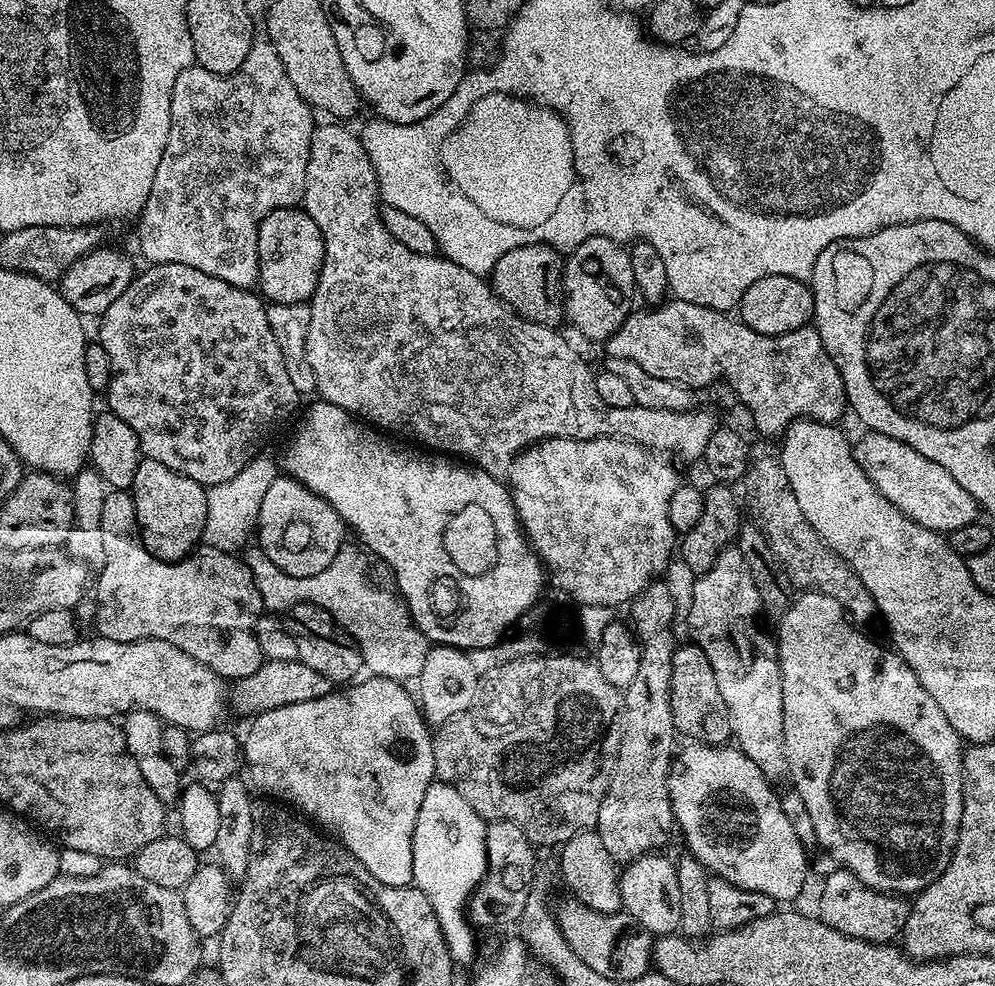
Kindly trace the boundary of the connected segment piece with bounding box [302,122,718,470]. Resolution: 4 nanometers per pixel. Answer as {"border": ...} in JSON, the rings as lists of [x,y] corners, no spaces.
{"border":[[[328,122],[328,123],[332,123],[332,124],[323,124],[323,123],[321,123],[321,124],[320,124],[320,125],[319,125],[319,127],[317,127],[317,129],[316,129],[316,133],[314,133],[314,135],[312,135],[312,145],[311,145],[311,146],[310,146],[310,162],[306,162],[306,190],[305,190],[305,191],[304,191],[304,199],[303,199],[303,201],[302,201],[302,207],[303,207],[303,209],[304,209],[304,211],[305,211],[305,212],[308,212],[308,213],[309,213],[309,214],[310,214],[310,218],[314,218],[314,222],[318,222],[318,230],[322,230],[322,238],[323,238],[323,239],[324,239],[324,261],[323,261],[323,262],[322,262],[322,270],[321,270],[321,271],[320,271],[320,281],[319,281],[319,282],[318,282],[318,286],[317,286],[317,287],[316,287],[316,293],[315,293],[315,294],[313,294],[313,296],[312,296],[312,299],[311,299],[311,301],[310,301],[310,303],[311,303],[311,306],[312,306],[312,309],[311,309],[311,310],[310,310],[310,326],[309,326],[309,327],[308,327],[308,333],[307,333],[307,334],[306,334],[306,358],[307,358],[307,359],[308,359],[308,361],[309,361],[309,362],[310,362],[310,370],[314,370],[314,378],[315,378],[315,379],[316,379],[316,392],[317,392],[317,393],[319,393],[319,395],[321,395],[321,394],[322,394],[322,395],[324,395],[324,396],[321,396],[321,397],[323,397],[323,399],[324,399],[324,400],[325,400],[325,401],[327,401],[327,403],[330,403],[330,404],[333,404],[333,405],[334,405],[334,406],[338,406],[338,407],[339,407],[339,408],[341,408],[341,409],[342,409],[342,410],[346,410],[346,411],[347,411],[347,412],[351,412],[351,413],[352,413],[352,415],[353,415],[353,416],[355,416],[355,417],[357,417],[357,418],[359,418],[359,419],[361,419],[361,420],[363,420],[363,421],[365,421],[365,422],[367,422],[367,423],[368,423],[368,424],[369,424],[369,425],[372,425],[372,426],[375,426],[375,427],[376,427],[376,428],[377,428],[377,429],[380,429],[380,430],[383,430],[383,431],[384,431],[384,432],[385,432],[385,433],[388,433],[388,434],[393,434],[393,433],[392,433],[392,432],[397,432],[397,434],[398,434],[398,435],[400,435],[400,436],[405,436],[405,438],[406,438],[406,439],[408,439],[408,440],[417,440],[417,442],[418,442],[418,443],[420,443],[420,444],[417,444],[417,445],[420,445],[420,446],[423,446],[423,447],[424,447],[424,448],[425,448],[425,449],[428,449],[428,450],[435,450],[435,451],[436,451],[436,452],[437,452],[437,453],[440,453],[440,454],[451,454],[451,455],[452,455],[452,456],[453,456],[453,457],[456,457],[456,458],[463,458],[463,459],[464,459],[464,460],[465,460],[465,461],[468,461],[468,462],[471,462],[471,463],[472,463],[472,464],[473,464],[473,465],[476,465],[476,466],[479,466],[479,467],[481,467],[481,468],[483,468],[483,469],[485,469],[485,470],[492,470],[492,469],[495,469],[495,467],[494,467],[494,466],[495,466],[495,464],[496,464],[496,460],[508,460],[508,459],[509,459],[509,460],[508,460],[508,461],[511,461],[511,460],[512,460],[512,459],[513,459],[513,458],[515,458],[515,457],[517,457],[517,456],[519,456],[519,455],[520,455],[520,453],[521,453],[521,452],[523,452],[523,451],[524,451],[524,449],[525,449],[525,448],[531,448],[531,447],[532,447],[532,445],[534,445],[534,444],[539,444],[539,443],[540,443],[540,441],[542,441],[542,440],[549,440],[549,439],[550,439],[550,438],[554,438],[554,437],[555,437],[555,436],[557,436],[557,437],[558,437],[558,438],[570,438],[570,437],[571,437],[571,436],[572,436],[572,437],[573,437],[573,438],[574,438],[574,439],[575,439],[575,440],[589,440],[589,439],[590,439],[590,438],[598,438],[598,437],[599,437],[599,436],[616,436],[616,437],[618,437],[618,439],[619,439],[619,440],[633,440],[633,442],[635,442],[635,443],[636,443],[636,444],[643,444],[643,445],[644,445],[644,447],[645,447],[645,448],[647,448],[647,449],[649,449],[649,450],[651,450],[651,451],[653,451],[653,452],[658,452],[658,453],[661,453],[661,454],[667,454],[667,455],[668,455],[668,456],[669,456],[669,457],[672,457],[672,456],[677,456],[677,458],[676,458],[676,457],[672,457],[672,458],[675,458],[675,459],[676,459],[676,460],[677,460],[677,461],[680,461],[680,460],[696,460],[696,461],[699,461],[699,460],[700,460],[700,459],[701,459],[701,457],[703,457],[703,455],[704,455],[704,451],[705,451],[705,450],[706,450],[706,442],[710,442],[710,434],[714,434],[714,430],[715,430],[715,429],[716,429],[716,427],[717,427],[717,426],[718,426],[718,420],[716,420],[716,416],[717,416],[717,413],[716,413],[716,412],[715,412],[715,411],[713,411],[713,409],[712,409],[712,408],[711,408],[711,407],[708,407],[708,406],[700,406],[700,407],[697,407],[697,408],[696,408],[696,409],[695,409],[695,410],[693,410],[693,411],[690,411],[690,412],[671,412],[671,411],[670,411],[670,410],[650,410],[650,409],[649,409],[649,408],[637,408],[637,407],[635,407],[635,406],[633,406],[633,407],[631,407],[631,408],[623,408],[623,407],[622,407],[622,406],[606,406],[606,402],[602,402],[602,398],[598,398],[598,386],[597,386],[597,385],[596,385],[596,378],[595,378],[595,375],[594,375],[594,372],[593,372],[593,369],[591,369],[591,370],[590,370],[590,369],[588,369],[588,364],[587,364],[587,362],[586,362],[586,361],[584,361],[584,360],[583,360],[583,358],[582,358],[582,357],[580,357],[580,356],[579,356],[579,354],[578,354],[578,353],[576,353],[576,352],[575,352],[575,350],[574,350],[574,349],[572,349],[572,348],[571,348],[571,346],[570,346],[570,345],[568,345],[568,344],[567,344],[567,342],[566,342],[566,341],[564,341],[564,340],[563,340],[563,338],[562,338],[562,337],[560,337],[560,336],[559,336],[559,334],[558,334],[558,333],[556,333],[556,331],[557,331],[557,329],[556,329],[556,328],[555,328],[555,327],[552,327],[552,326],[549,326],[549,325],[547,325],[547,324],[535,324],[535,323],[534,323],[534,322],[530,322],[530,321],[529,321],[529,320],[527,320],[527,319],[526,319],[526,318],[522,318],[522,317],[521,317],[521,316],[519,316],[519,314],[518,314],[518,313],[516,313],[516,311],[515,311],[515,310],[514,310],[514,309],[512,309],[512,308],[511,308],[511,306],[509,306],[509,304],[504,304],[504,303],[503,303],[503,302],[502,302],[502,301],[500,301],[500,300],[499,300],[499,299],[498,299],[498,297],[496,297],[496,294],[495,294],[495,292],[493,292],[493,291],[492,291],[492,286],[491,286],[491,283],[489,283],[489,281],[488,281],[488,280],[487,280],[487,279],[485,279],[485,277],[483,277],[483,276],[479,276],[479,275],[478,275],[478,274],[470,274],[470,270],[462,270],[462,266],[458,266],[458,265],[457,265],[457,264],[455,264],[455,263],[454,263],[454,262],[450,262],[450,261],[449,261],[449,260],[446,260],[446,259],[444,259],[444,257],[443,257],[443,255],[440,255],[440,254],[437,254],[437,255],[434,255],[434,256],[423,256],[423,255],[422,255],[422,254],[414,254],[414,250],[406,250],[406,246],[402,246],[402,242],[398,242],[398,238],[390,238],[390,230],[386,230],[386,226],[385,226],[385,225],[384,225],[384,219],[383,219],[383,218],[381,218],[381,217],[380,217],[380,209],[381,209],[381,207],[382,207],[382,201],[381,201],[381,199],[380,199],[380,187],[379,187],[379,186],[378,186],[378,182],[377,182],[377,181],[376,181],[376,175],[375,175],[375,174],[374,174],[374,166],[373,166],[373,165],[372,165],[372,163],[371,163],[371,162],[370,162],[370,158],[369,158],[369,157],[368,157],[368,155],[367,155],[367,154],[366,154],[366,150],[365,150],[365,149],[364,149],[364,147],[363,147],[363,146],[362,146],[362,142],[361,142],[361,141],[360,141],[360,137],[359,137],[359,135],[357,135],[357,133],[356,133],[356,132],[355,132],[355,131],[353,131],[353,132],[351,132],[351,130],[350,130],[350,129],[348,129],[348,126],[345,126],[345,125],[344,125],[344,124],[343,124],[343,123],[340,123],[340,122]]]}

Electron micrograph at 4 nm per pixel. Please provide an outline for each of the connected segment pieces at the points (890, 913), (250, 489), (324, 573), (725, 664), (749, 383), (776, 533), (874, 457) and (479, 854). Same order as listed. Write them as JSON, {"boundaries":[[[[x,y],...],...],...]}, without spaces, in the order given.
{"boundaries":[[[[837,867],[835,871],[825,878],[824,885],[820,888],[818,919],[834,930],[845,932],[854,938],[869,940],[872,944],[895,941],[906,926],[909,901],[903,895],[879,892],[866,886],[866,882],[862,882],[853,872],[847,872],[844,868]]],[[[261,454],[246,462],[246,466],[242,466],[242,470],[234,474],[234,478],[211,485],[206,491],[203,543],[214,550],[239,553],[249,543],[247,540],[253,539],[258,522],[258,510],[262,510],[262,497],[270,487],[270,482],[276,480],[277,475],[277,461],[275,464],[268,454]]],[[[258,546],[249,547],[242,559],[254,578],[260,603],[269,613],[287,613],[295,604],[317,604],[327,610],[352,637],[360,652],[363,667],[371,675],[401,682],[415,681],[422,674],[430,641],[413,622],[408,605],[399,595],[391,596],[386,589],[372,584],[371,578],[367,576],[365,553],[359,547],[356,548],[340,548],[338,554],[334,554],[334,562],[313,576],[291,576],[278,570],[278,566],[274,566],[274,562],[270,562],[268,555]]],[[[735,546],[723,548],[718,554],[714,566],[710,566],[710,570],[699,573],[693,580],[696,581],[692,584],[692,605],[688,608],[688,624],[692,627],[691,639],[704,651],[706,658],[710,658],[710,666],[714,666],[714,678],[718,678],[718,690],[722,690],[722,702],[726,702],[726,710],[730,718],[731,739],[734,741],[735,747],[744,752],[746,758],[750,758],[750,762],[754,762],[754,766],[758,766],[758,770],[762,770],[762,774],[768,781],[776,782],[779,776],[782,778],[788,776],[788,763],[784,753],[784,731],[782,730],[782,674],[780,673],[777,645],[771,635],[767,636],[760,629],[762,613],[760,611],[760,599],[758,598],[758,586],[754,586],[754,578],[750,578],[750,569],[747,568],[745,560],[742,559],[742,554]]],[[[675,298],[647,310],[649,312],[632,311],[613,336],[607,337],[607,355],[611,359],[633,360],[646,370],[646,374],[654,374],[654,378],[670,378],[670,382],[687,384],[693,390],[707,389],[713,382],[729,384],[742,408],[744,404],[745,410],[752,415],[753,426],[764,436],[779,437],[795,420],[805,418],[836,424],[839,416],[846,412],[848,399],[842,374],[838,374],[838,366],[834,366],[830,354],[826,354],[815,326],[767,336],[750,330],[727,312]]],[[[775,451],[764,452],[761,456],[753,455],[742,484],[748,487],[747,511],[748,508],[752,511],[751,519],[762,530],[766,542],[770,542],[770,550],[783,575],[789,581],[792,579],[797,589],[821,592],[834,598],[834,602],[842,605],[852,623],[861,629],[868,630],[875,620],[877,623],[881,614],[870,590],[862,586],[862,578],[858,578],[858,574],[854,574],[850,565],[820,537],[814,526],[806,522],[806,514],[802,514],[798,506],[794,490],[790,490],[790,478],[786,478],[779,455]]],[[[871,430],[863,434],[865,436],[854,444],[858,466],[862,466],[866,478],[870,478],[877,490],[894,506],[898,506],[902,514],[941,534],[958,530],[958,526],[977,523],[976,500],[970,498],[970,494],[966,494],[966,490],[962,490],[958,481],[947,470],[942,470],[938,462],[927,460],[918,454],[918,450],[906,446],[906,442],[898,442],[898,438]]],[[[434,782],[422,798],[422,810],[418,810],[418,822],[414,822],[412,839],[412,884],[430,898],[434,914],[442,926],[442,934],[457,965],[468,964],[476,956],[476,936],[466,915],[472,892],[480,885],[480,879],[488,871],[486,854],[486,821],[481,818],[454,790],[454,786]]]]}

